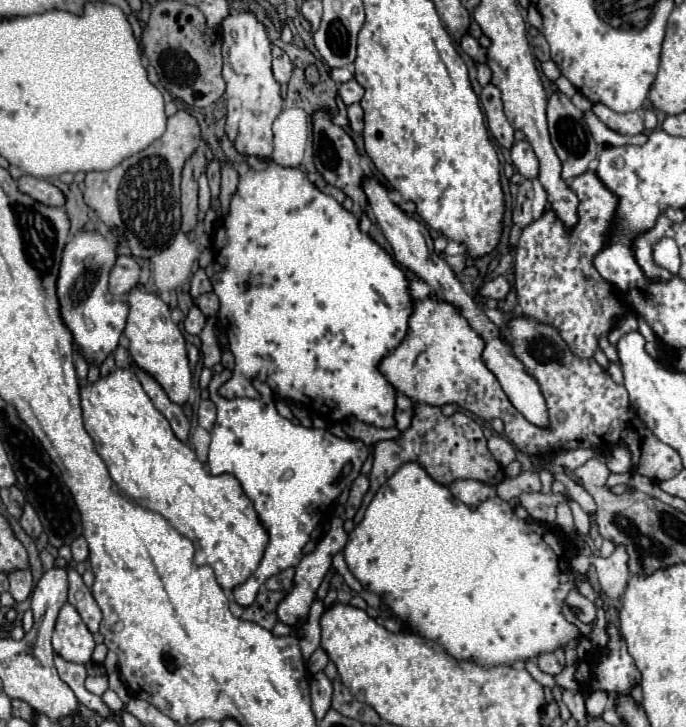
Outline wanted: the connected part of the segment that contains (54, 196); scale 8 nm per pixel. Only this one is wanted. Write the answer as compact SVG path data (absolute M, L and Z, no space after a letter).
M23 174L17 180L17 188L19 188L19 192L23 192L23 194L31 196L33 200L47 204L47 206L63 206L65 204L65 196L61 194L61 190L43 178L33 178L33 176Z

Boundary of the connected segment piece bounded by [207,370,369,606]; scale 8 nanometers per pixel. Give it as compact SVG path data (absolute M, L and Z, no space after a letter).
M223 370L221 374L215 374L209 384L211 400L217 406L217 422L211 430L207 466L211 474L233 474L241 482L245 494L255 504L259 520L269 532L269 544L259 568L249 576L245 584L233 590L235 600L241 606L247 606L255 600L259 586L267 578L299 564L303 556L301 550L309 542L309 534L319 522L317 506L321 504L321 498L337 494L337 486L333 488L333 482L337 482L337 478L341 492L341 488L345 486L345 478L341 478L343 466L351 464L351 472L359 472L369 456L369 448L365 448L365 444L361 444L361 440L357 438L343 440L333 436L329 430L305 428L301 424L295 426L291 420L279 416L271 388L258 379L254 379L252 383L260 393L259 400L227 400L219 396L219 388L229 378L231 372Z

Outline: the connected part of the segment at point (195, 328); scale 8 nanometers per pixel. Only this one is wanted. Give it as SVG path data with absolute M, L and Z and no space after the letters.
M193 306L191 310L189 310L189 314L187 314L187 318L185 318L185 330L189 332L189 334L201 334L201 330L203 330L203 326L205 326L205 314L197 308L197 306Z

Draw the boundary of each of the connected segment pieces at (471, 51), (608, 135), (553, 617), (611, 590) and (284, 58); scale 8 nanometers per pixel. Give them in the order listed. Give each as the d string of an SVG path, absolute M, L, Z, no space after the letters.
M469 34L463 36L461 48L463 48L463 52L469 54L475 62L487 62L487 48L483 48L483 46L479 44L479 40L475 40L473 36L469 36Z
M591 110L585 112L585 122L595 138L595 142L605 148L605 146L623 146L623 144L645 144L647 134L637 134L637 136L623 136L619 132L613 132L611 128L607 128Z
M417 462L403 464L379 488L379 492L375 494L375 498L367 506L363 520L353 528L353 532L349 532L349 540L343 550L343 556L345 556L345 562L351 570L351 574L361 582L361 586L369 592L379 594L394 617L407 624L411 628L411 632L425 636L429 640L437 640L437 644L441 644L457 660L475 660L477 664L481 664L485 668L493 668L497 664L511 666L513 662L535 660L541 652L555 652L557 648L563 648L567 642L573 642L579 638L579 628L575 624L567 622L567 618L563 616L563 604L565 604L567 594L577 588L577 582L585 580L587 576L581 576L567 566L567 550L561 548L559 542L555 542L555 538L549 534L549 526L519 518L513 512L513 508L509 506L509 502L501 500L499 496L485 500L477 508L465 506L465 504L461 504L461 500L457 500L449 492L447 486L437 484Z
M617 546L615 552L609 558L591 556L591 564L597 568L601 590L607 594L607 598L621 598L629 580L629 568L627 568L627 552L625 546Z
M273 46L273 76L279 84L287 84L293 72L293 64L289 60L289 56L279 48Z

